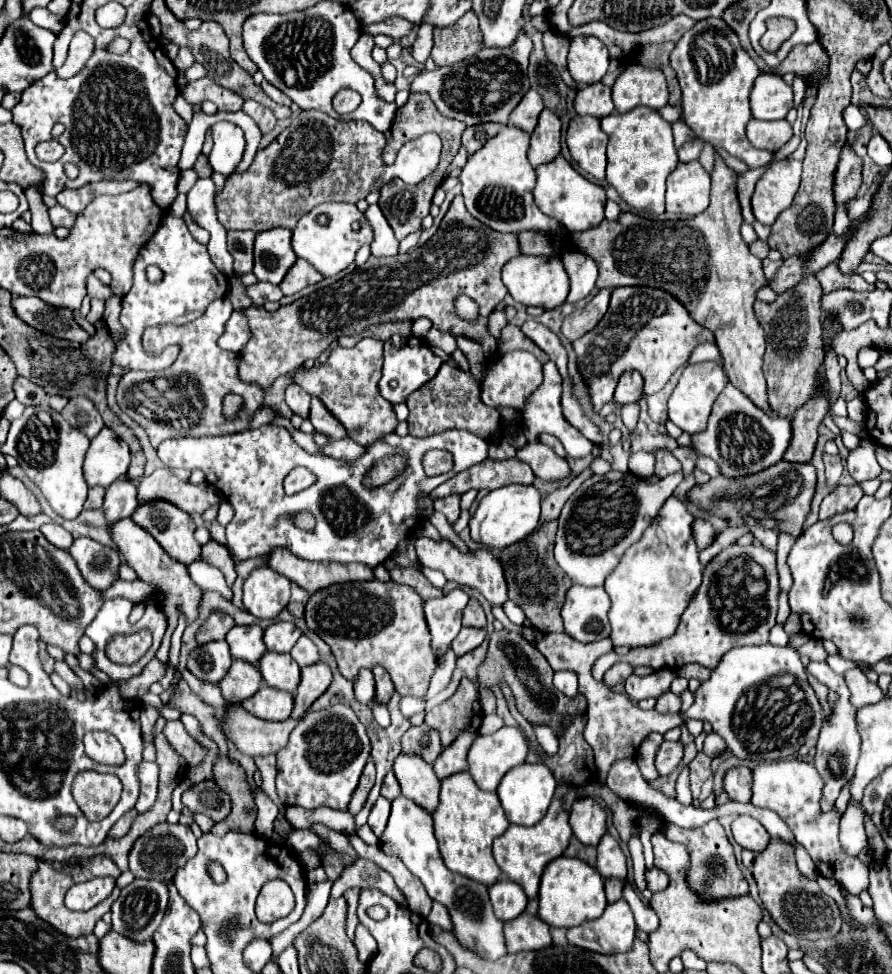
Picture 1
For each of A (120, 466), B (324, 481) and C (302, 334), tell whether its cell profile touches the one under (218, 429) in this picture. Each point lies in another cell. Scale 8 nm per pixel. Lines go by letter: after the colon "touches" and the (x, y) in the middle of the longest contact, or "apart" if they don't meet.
A: apart
B: touches (198, 436)
C: touches (244, 379)

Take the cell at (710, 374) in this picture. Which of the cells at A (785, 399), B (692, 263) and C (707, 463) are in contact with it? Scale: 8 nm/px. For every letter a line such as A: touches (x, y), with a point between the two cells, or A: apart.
A: apart
B: touches (725, 372)
C: apart

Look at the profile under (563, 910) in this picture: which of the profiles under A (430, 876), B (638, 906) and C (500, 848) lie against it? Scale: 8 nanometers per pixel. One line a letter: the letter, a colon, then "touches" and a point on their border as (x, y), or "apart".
A: apart
B: apart
C: touches (542, 873)

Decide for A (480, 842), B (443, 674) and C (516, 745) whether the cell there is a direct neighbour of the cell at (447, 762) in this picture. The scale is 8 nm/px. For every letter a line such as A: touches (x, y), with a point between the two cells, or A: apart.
A: touches (453, 774)
B: apart
C: touches (468, 751)

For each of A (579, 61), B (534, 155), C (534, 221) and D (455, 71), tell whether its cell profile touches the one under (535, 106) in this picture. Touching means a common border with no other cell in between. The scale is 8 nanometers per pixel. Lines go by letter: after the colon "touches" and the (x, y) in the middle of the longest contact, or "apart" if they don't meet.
A: apart
B: touches (537, 120)
C: touches (520, 128)
D: touches (517, 104)

